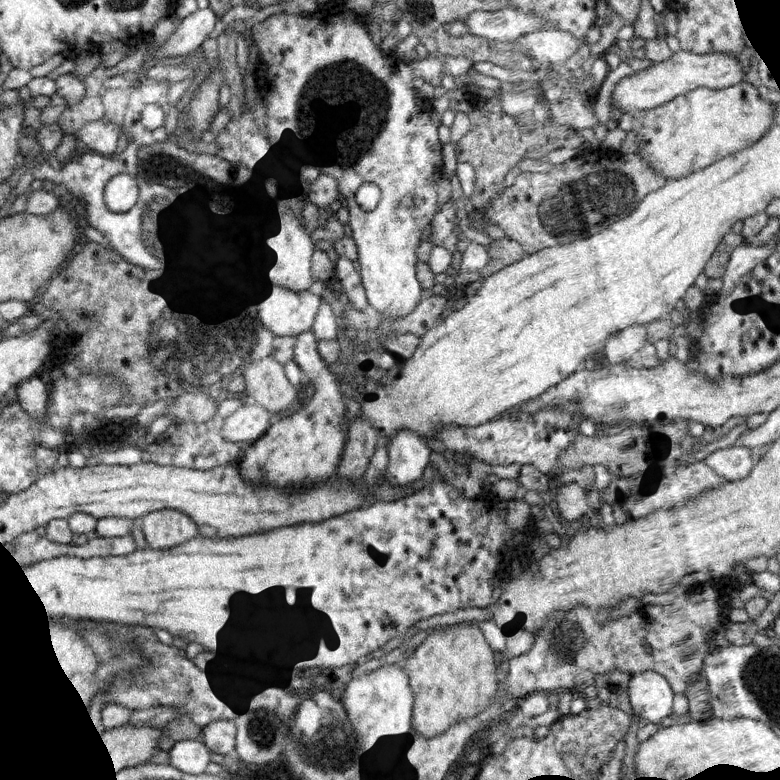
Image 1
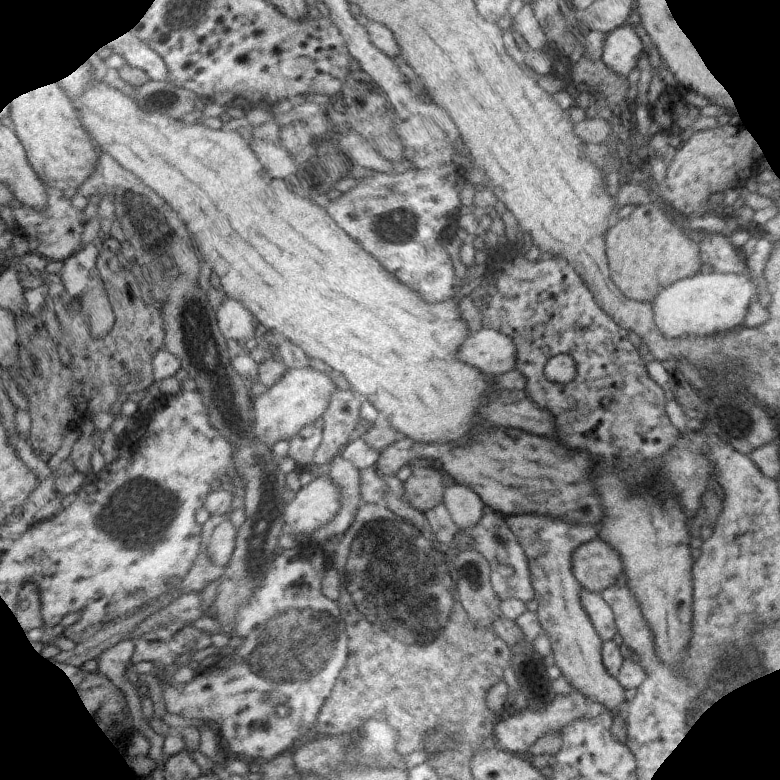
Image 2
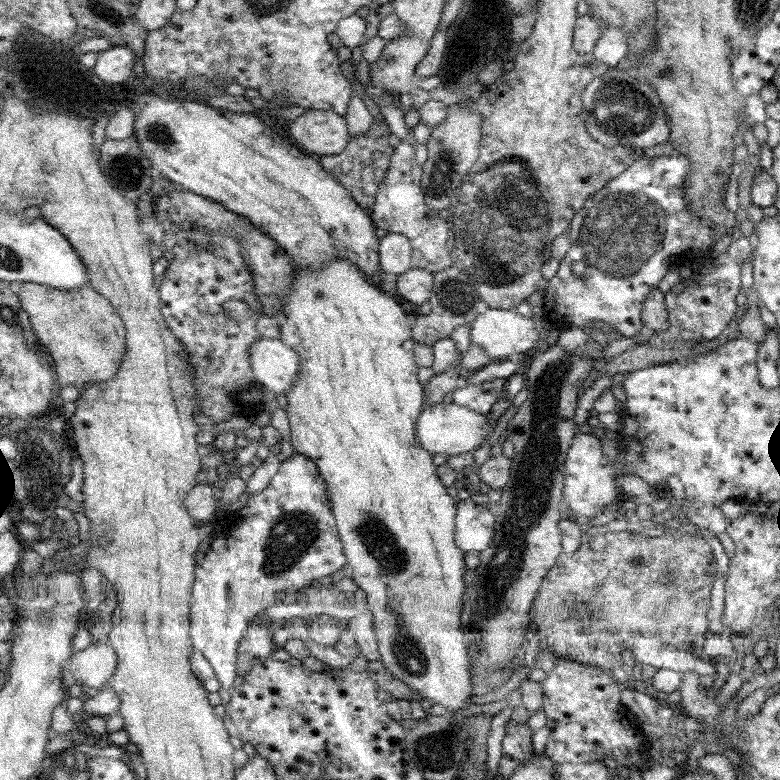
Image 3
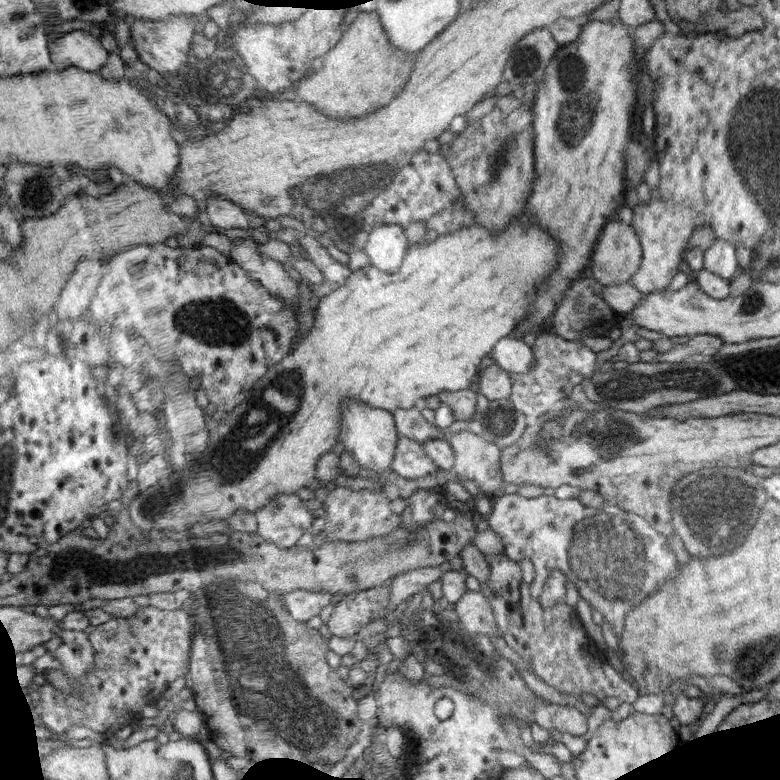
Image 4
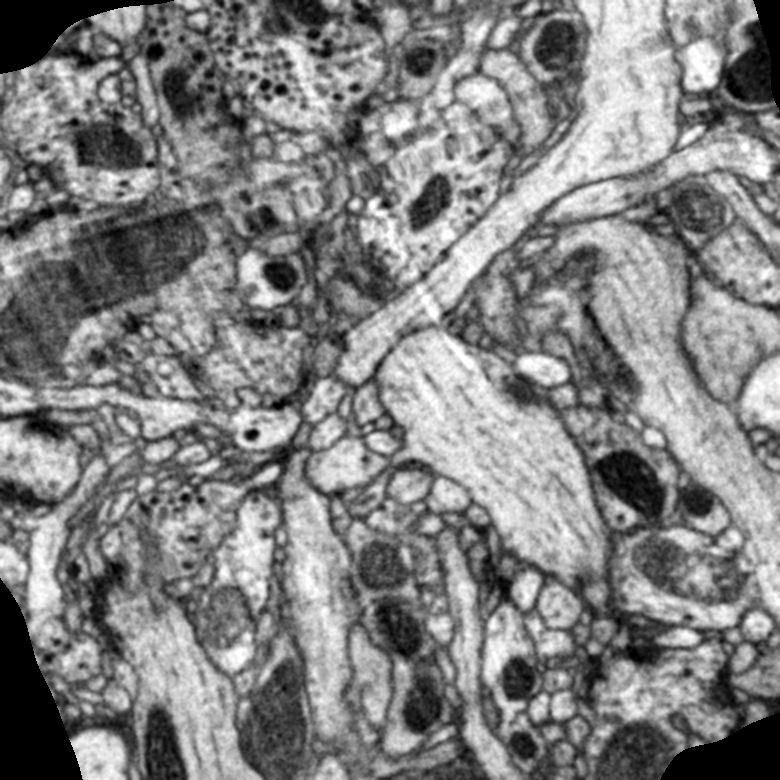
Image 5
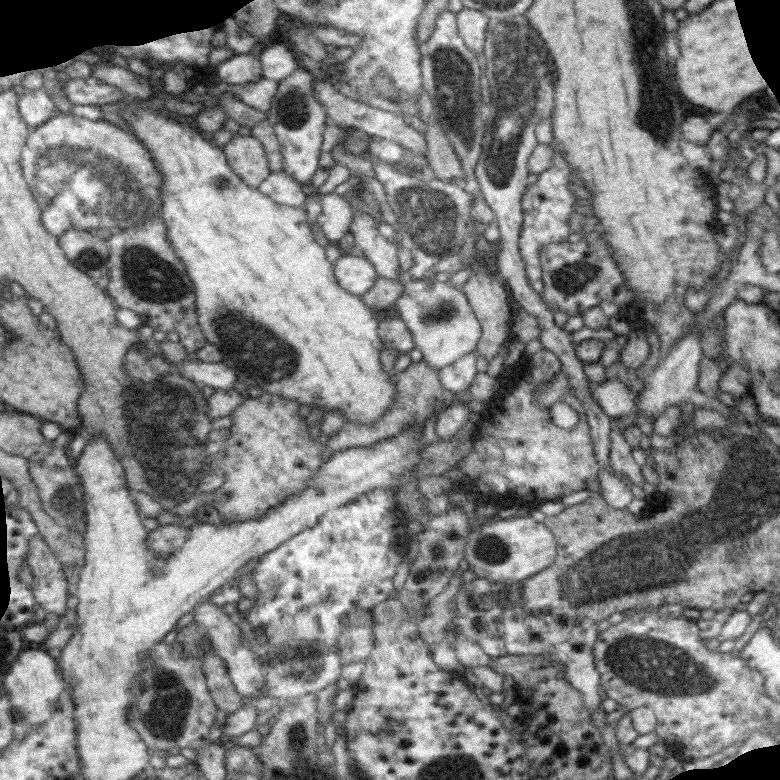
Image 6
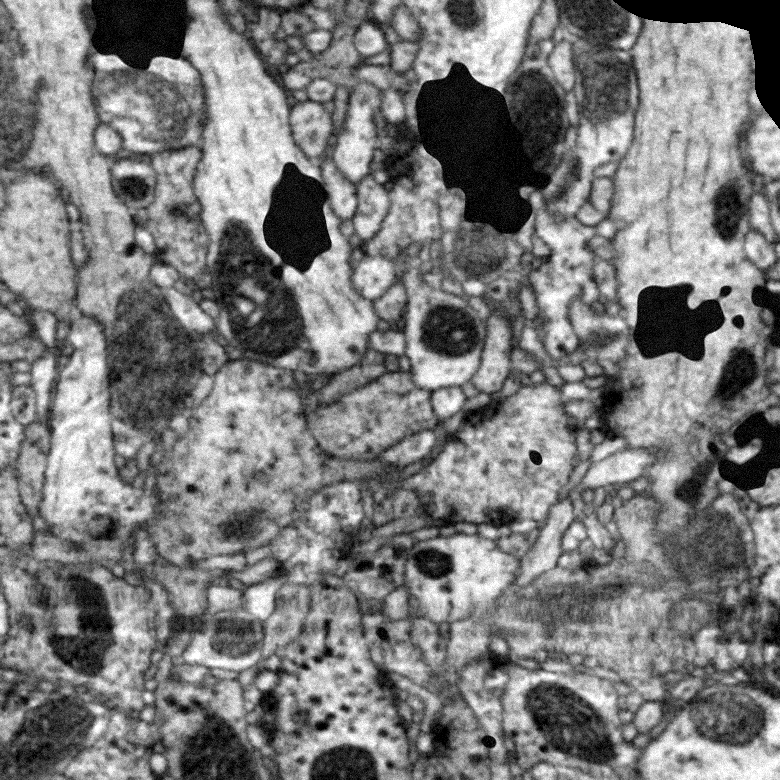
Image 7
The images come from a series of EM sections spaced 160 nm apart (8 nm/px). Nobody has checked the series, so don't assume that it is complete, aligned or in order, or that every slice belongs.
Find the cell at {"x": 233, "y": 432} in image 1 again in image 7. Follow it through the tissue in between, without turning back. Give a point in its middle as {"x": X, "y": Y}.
{"x": 374, "y": 276}

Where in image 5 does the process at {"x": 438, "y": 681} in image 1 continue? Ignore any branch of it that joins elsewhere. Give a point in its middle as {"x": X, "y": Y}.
{"x": 723, "y": 338}

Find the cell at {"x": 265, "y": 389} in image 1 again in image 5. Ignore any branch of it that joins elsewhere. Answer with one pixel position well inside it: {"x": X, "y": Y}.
{"x": 409, "y": 485}

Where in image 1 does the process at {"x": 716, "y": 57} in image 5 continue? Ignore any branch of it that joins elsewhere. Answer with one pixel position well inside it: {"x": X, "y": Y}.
{"x": 652, "y": 696}

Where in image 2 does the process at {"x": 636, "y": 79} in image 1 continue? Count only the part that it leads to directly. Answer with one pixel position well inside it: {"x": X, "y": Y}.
{"x": 0, "y": 160}

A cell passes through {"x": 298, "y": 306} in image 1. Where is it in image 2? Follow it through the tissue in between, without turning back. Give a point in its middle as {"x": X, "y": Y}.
{"x": 344, "y": 474}

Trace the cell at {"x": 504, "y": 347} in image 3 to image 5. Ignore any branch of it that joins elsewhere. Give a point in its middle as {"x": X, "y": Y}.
{"x": 345, "y": 464}

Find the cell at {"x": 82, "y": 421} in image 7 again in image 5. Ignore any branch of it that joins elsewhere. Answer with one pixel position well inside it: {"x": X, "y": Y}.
{"x": 626, "y": 128}

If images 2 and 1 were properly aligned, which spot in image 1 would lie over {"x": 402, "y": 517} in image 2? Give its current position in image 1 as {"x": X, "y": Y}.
{"x": 256, "y": 362}

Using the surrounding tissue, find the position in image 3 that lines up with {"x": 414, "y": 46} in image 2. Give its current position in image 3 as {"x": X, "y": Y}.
{"x": 184, "y": 663}

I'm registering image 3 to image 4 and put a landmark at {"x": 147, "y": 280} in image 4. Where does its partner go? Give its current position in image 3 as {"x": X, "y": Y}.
{"x": 215, "y": 591}

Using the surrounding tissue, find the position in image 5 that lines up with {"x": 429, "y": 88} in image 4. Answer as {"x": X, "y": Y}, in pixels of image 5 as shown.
{"x": 688, "y": 401}

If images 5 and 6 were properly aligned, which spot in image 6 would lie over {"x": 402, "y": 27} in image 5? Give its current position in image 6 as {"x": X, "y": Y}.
{"x": 316, "y": 758}

